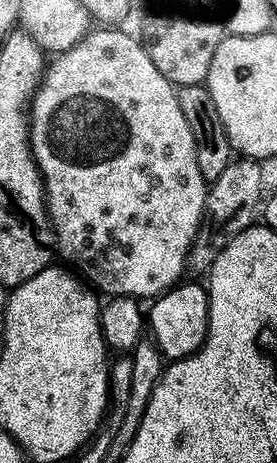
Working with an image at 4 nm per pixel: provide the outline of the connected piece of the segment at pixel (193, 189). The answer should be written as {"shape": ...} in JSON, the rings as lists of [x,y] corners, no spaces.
{"shape":[[[101,26],[98,29],[98,32],[97,29],[89,31],[75,46],[71,46],[66,52],[56,53],[48,61],[45,75],[29,105],[29,146],[33,149],[33,160],[45,185],[45,202],[49,205],[49,221],[57,236],[56,251],[60,259],[62,256],[66,265],[76,269],[98,293],[106,297],[156,298],[174,287],[184,277],[181,275],[186,275],[188,252],[204,213],[207,181],[203,174],[199,174],[199,162],[195,162],[195,138],[191,138],[191,126],[187,126],[187,117],[179,106],[175,85],[163,78],[163,74],[159,74],[155,62],[147,58],[147,50],[134,33],[132,36],[129,32],[120,32],[122,29],[117,26]]]}

